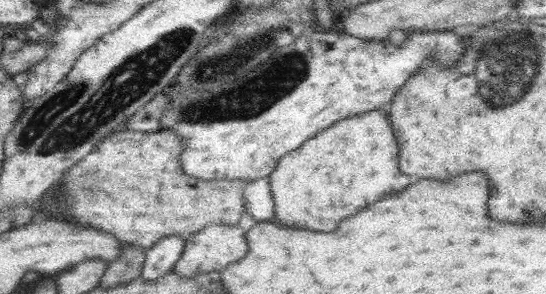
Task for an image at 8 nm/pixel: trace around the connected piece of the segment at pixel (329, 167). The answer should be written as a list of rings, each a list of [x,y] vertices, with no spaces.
[[[387,109],[361,114],[352,119],[344,119],[327,131],[310,139],[299,150],[286,154],[279,163],[278,170],[270,176],[277,205],[278,222],[288,227],[312,229],[312,231],[336,231],[342,219],[352,217],[366,209],[366,205],[378,203],[394,191],[402,191],[410,185],[399,169],[399,145],[391,127]]]

